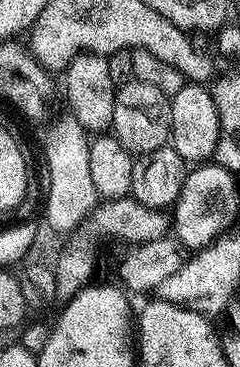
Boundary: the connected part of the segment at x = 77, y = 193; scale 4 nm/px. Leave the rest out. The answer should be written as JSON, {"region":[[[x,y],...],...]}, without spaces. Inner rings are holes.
{"region":[[[73,116],[66,118],[55,127],[46,141],[46,169],[50,172],[50,190],[44,193],[46,221],[58,233],[70,233],[82,220],[93,214],[100,198],[92,184],[92,170],[88,167],[90,141],[87,130]]]}

